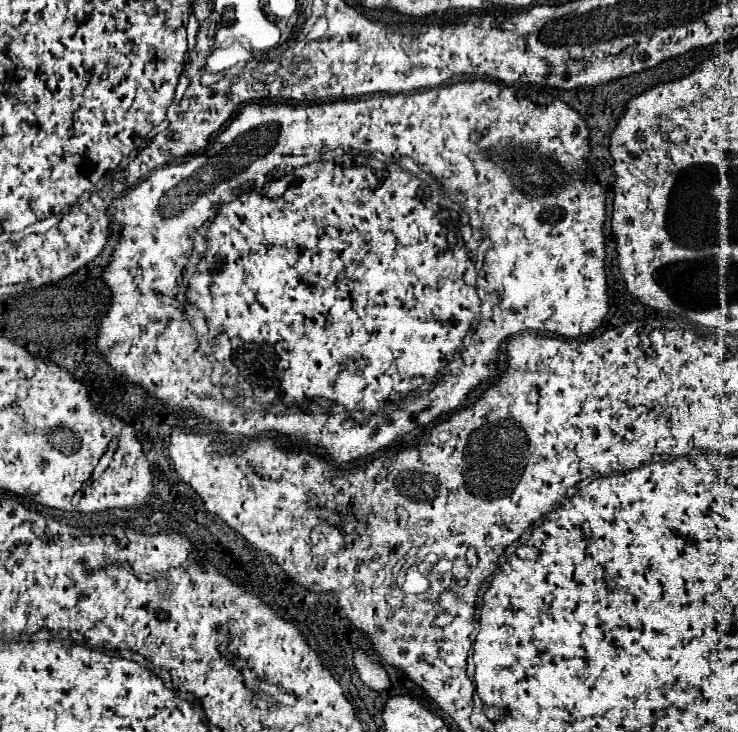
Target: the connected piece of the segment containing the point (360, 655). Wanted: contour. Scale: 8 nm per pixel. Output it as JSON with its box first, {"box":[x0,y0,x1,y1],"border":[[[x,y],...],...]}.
{"box":[354,650,392,698],"border":[[[360,650],[354,652],[354,664],[356,664],[356,670],[358,670],[362,682],[364,682],[366,686],[370,686],[374,692],[378,692],[380,698],[383,698],[380,694],[390,692],[392,682],[390,682],[390,678],[388,678],[388,674],[386,674],[386,670],[384,670],[382,664],[374,662],[372,658],[368,658],[368,656],[366,656],[364,652],[360,652]]]}

